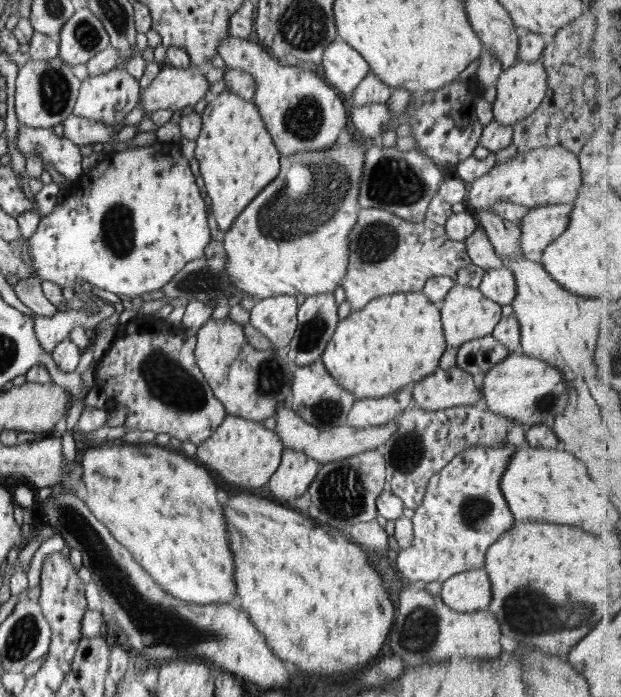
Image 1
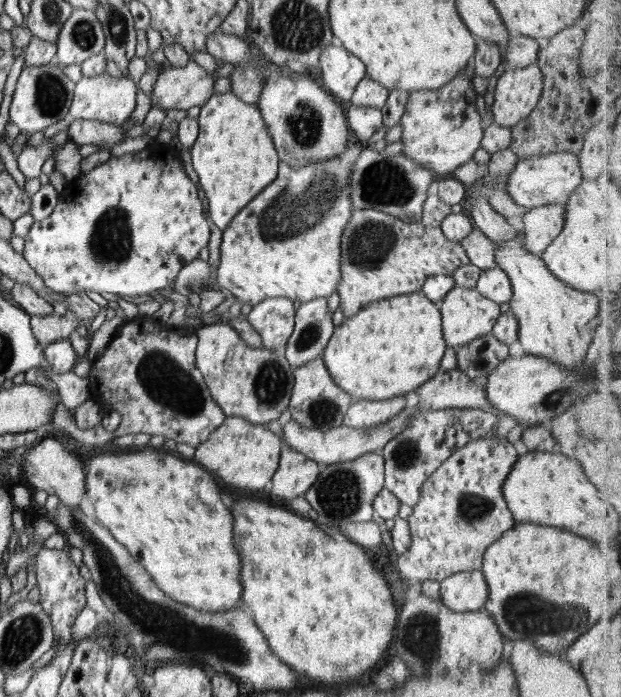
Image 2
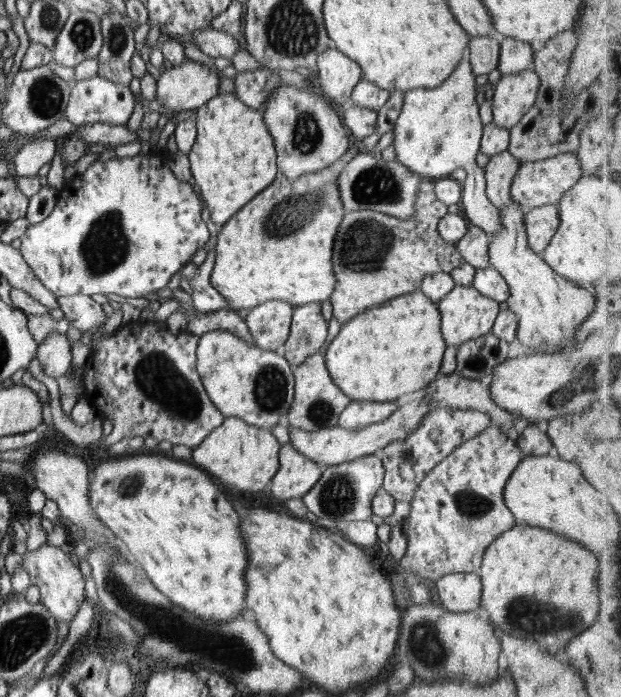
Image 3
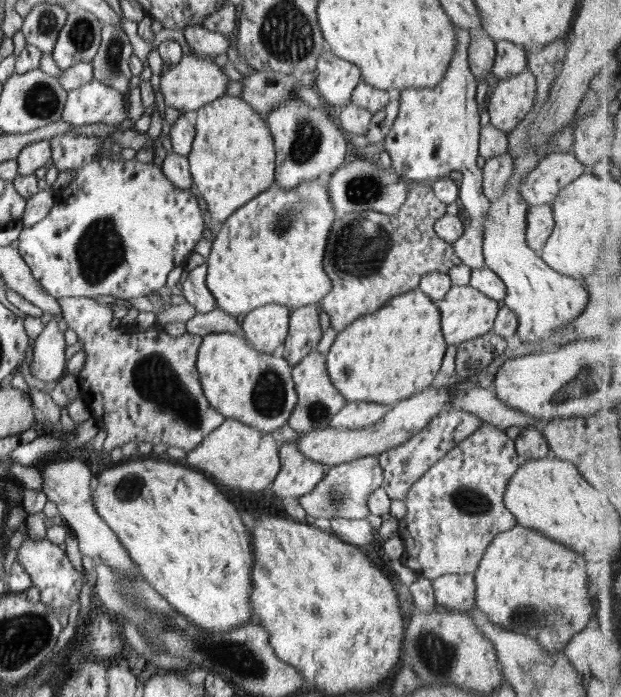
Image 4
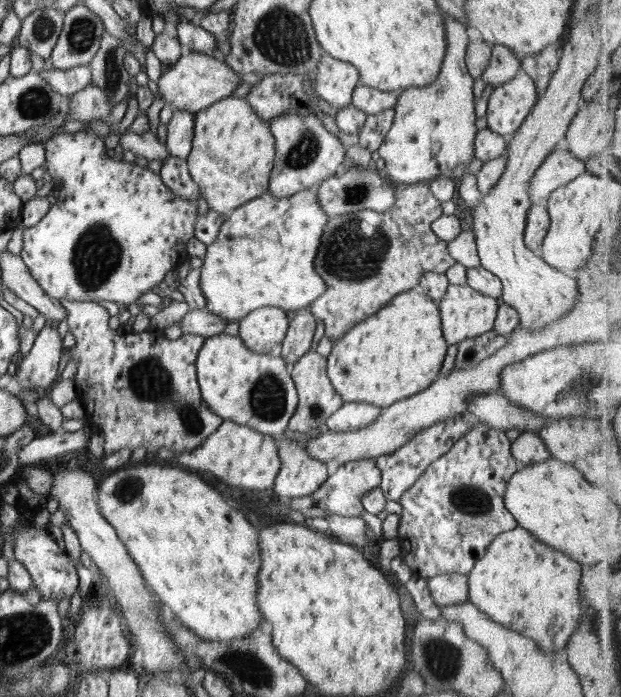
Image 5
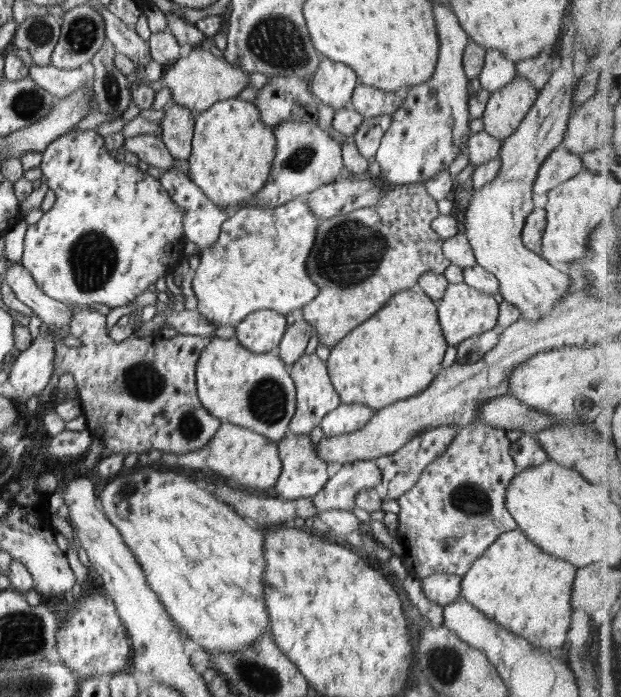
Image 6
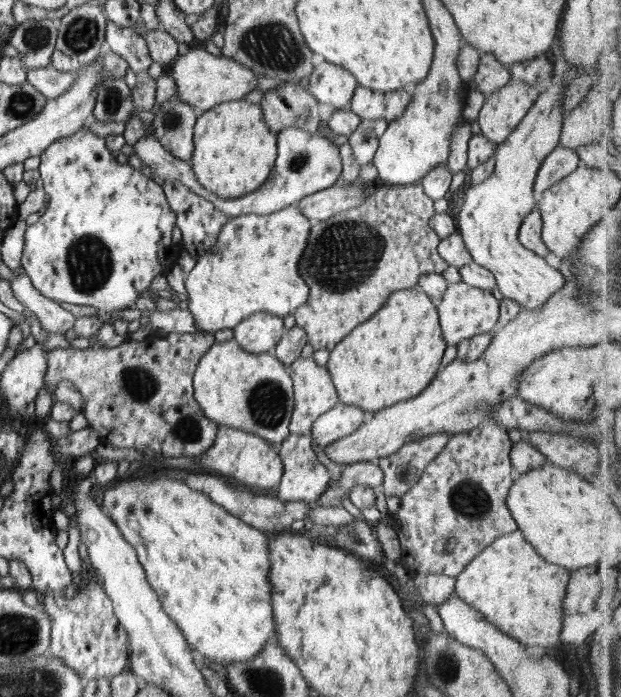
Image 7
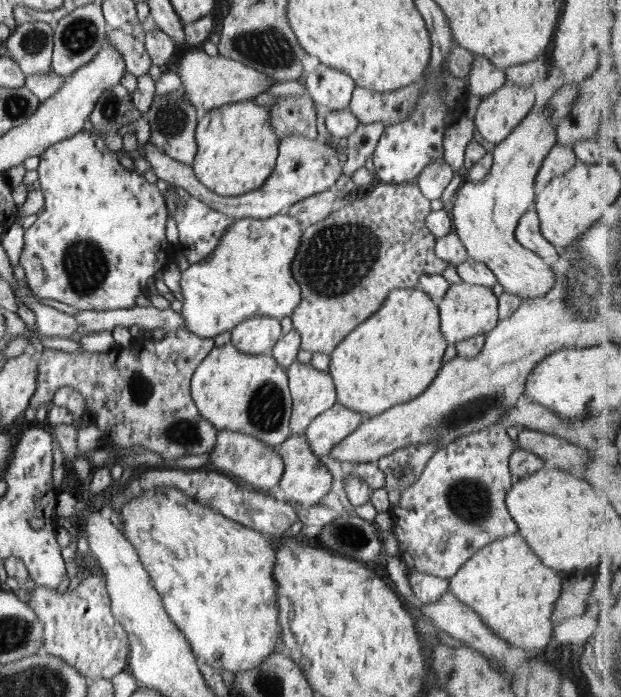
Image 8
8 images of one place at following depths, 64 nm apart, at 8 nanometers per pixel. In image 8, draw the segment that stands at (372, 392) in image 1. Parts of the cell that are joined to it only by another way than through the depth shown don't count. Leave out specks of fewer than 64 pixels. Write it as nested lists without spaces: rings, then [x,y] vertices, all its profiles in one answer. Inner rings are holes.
[[[420,288],[391,291],[382,308],[347,334],[330,354],[329,373],[335,384],[338,404],[355,410],[367,419],[416,398],[430,386],[443,367],[447,345],[442,336],[439,308],[428,294]]]

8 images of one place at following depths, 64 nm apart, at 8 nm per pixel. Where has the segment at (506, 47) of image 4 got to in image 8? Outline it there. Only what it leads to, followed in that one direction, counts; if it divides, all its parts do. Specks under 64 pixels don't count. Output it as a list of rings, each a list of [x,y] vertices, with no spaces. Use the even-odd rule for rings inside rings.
[[[476,56],[467,78],[470,96],[487,97],[506,81],[506,73],[493,65],[486,57]]]

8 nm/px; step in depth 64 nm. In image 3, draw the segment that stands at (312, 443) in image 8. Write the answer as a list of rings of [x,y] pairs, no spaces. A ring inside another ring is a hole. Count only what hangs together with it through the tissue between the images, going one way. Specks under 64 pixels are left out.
[[[397,400],[392,402],[351,401],[340,413],[338,426],[356,430],[374,425],[386,421],[386,418],[394,414],[399,406]]]

